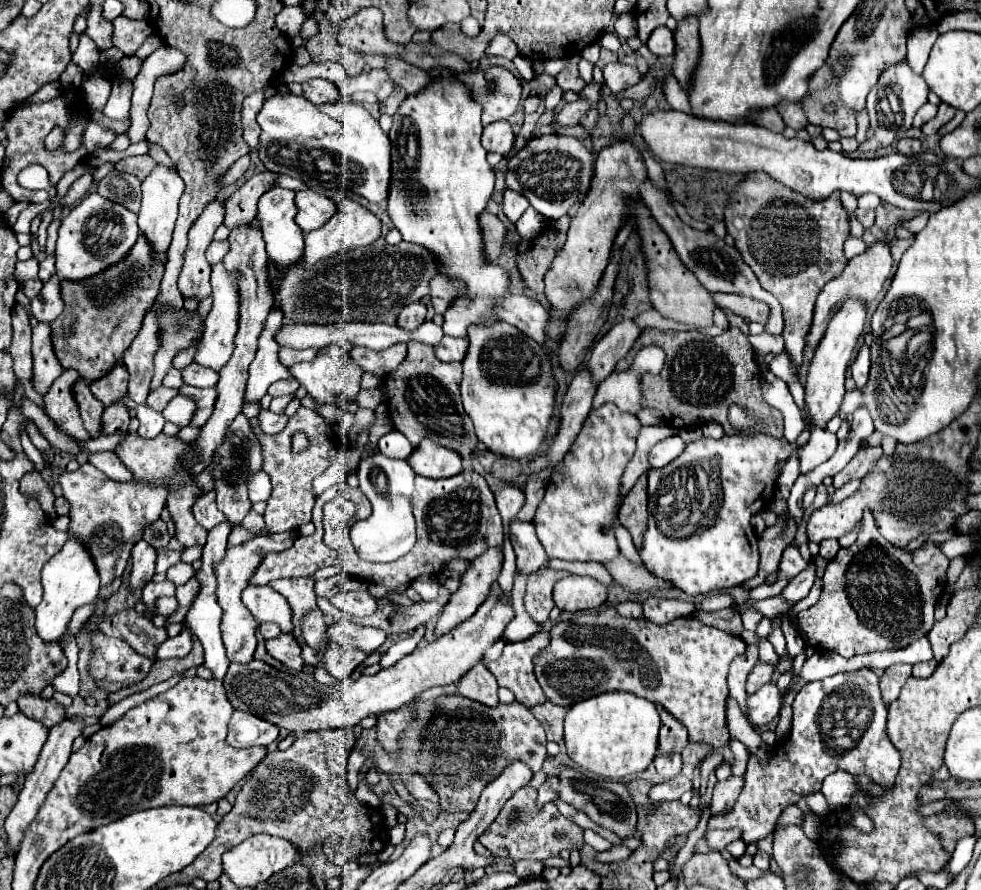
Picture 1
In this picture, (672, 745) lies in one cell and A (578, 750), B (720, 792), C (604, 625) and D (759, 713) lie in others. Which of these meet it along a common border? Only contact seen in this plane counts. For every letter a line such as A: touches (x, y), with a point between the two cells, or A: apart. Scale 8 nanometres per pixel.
A: touches (659, 728)
B: apart
C: touches (675, 720)
D: apart

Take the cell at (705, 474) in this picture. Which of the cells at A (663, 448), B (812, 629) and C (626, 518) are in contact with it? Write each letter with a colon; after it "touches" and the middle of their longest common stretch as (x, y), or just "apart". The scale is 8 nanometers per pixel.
A: touches (670, 461)
B: apart
C: touches (646, 493)

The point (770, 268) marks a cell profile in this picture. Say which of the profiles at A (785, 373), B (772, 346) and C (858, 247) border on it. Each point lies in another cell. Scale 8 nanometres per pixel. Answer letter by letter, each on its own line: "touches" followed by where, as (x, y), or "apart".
A: touches (791, 360)
B: touches (784, 343)
C: touches (843, 249)

